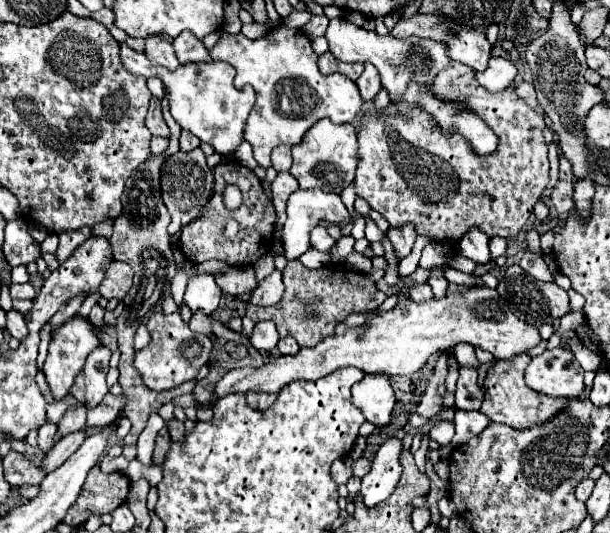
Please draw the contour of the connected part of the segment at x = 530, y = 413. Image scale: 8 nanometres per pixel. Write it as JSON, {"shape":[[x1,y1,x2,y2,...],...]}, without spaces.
{"shape":[[520,353,512,359,506,361,496,361,490,371,486,373,484,379,484,401,480,411,496,423,504,423,510,425,514,429,524,429,526,425,540,425,542,421,548,421,554,411,566,407,566,401,558,399,558,397,546,397,542,393,536,393,534,389,530,389,524,383,524,369,530,363,530,355,528,353]]}

